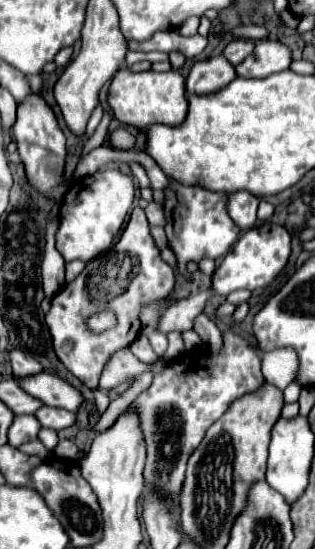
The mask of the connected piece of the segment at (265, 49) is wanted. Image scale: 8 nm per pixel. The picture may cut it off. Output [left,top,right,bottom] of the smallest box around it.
[236,40,292,78]

